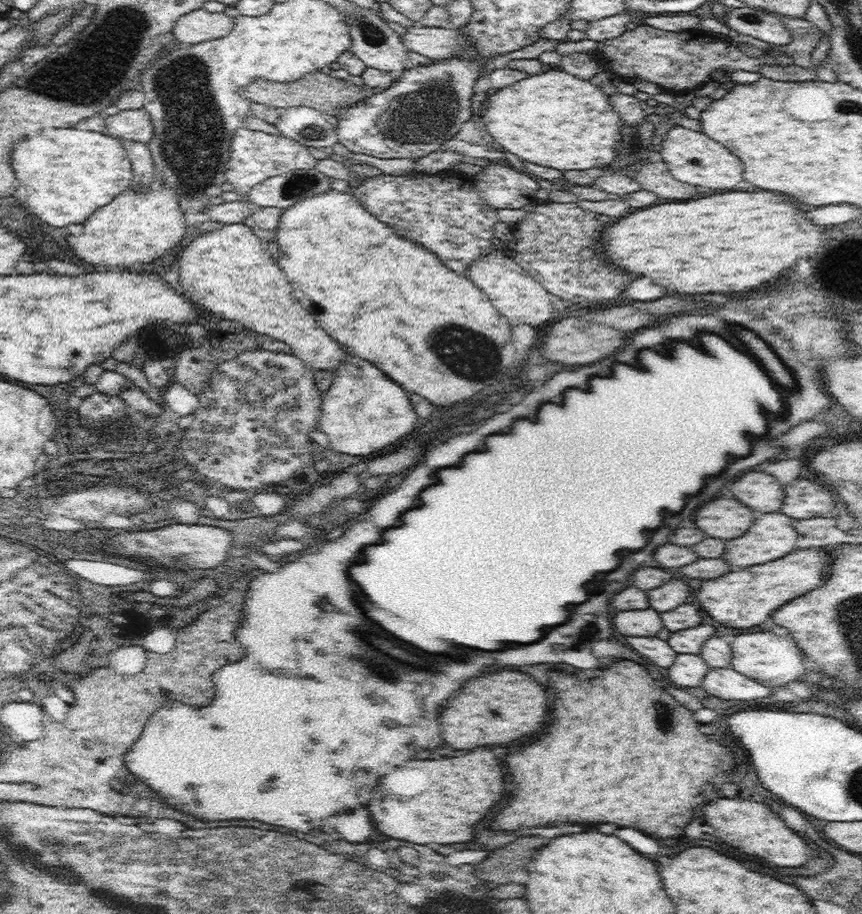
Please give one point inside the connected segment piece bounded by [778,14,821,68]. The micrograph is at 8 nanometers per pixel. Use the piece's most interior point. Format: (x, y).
(805, 36)

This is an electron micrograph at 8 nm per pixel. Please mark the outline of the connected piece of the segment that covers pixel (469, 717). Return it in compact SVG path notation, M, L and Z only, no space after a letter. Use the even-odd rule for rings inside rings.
M494 672L492 678L486 678L486 682L470 686L466 692L458 692L448 700L450 708L442 708L440 718L440 732L442 738L452 744L456 750L474 750L476 746L484 744L502 744L516 742L520 736L530 736L542 728L542 722L546 722L548 716L548 698L542 686L528 674L522 672ZM502 710L508 716L488 716L490 712Z

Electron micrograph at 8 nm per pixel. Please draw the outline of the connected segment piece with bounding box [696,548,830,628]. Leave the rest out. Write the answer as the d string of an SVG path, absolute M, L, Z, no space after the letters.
M822 548L796 550L780 560L772 560L768 564L758 564L738 572L728 572L716 580L706 580L698 588L696 600L718 624L730 628L752 628L768 620L768 616L788 600L818 588L828 570L830 560Z

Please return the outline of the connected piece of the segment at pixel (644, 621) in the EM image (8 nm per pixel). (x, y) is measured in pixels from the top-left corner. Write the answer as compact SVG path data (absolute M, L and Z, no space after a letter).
M652 608L646 610L632 610L632 612L618 612L614 616L614 626L620 634L626 636L656 636L662 628L660 614Z

